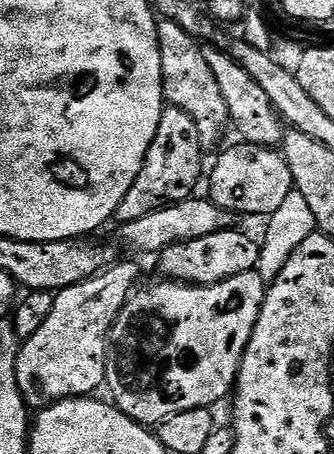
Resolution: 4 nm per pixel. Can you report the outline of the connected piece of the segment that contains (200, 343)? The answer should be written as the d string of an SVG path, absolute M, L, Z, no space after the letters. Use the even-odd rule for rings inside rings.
M260 271L244 272L221 280L217 284L187 284L184 282L165 282L169 284L153 284L150 288L134 291L126 300L119 314L115 318L113 327L109 330L109 339L105 345L105 384L113 397L112 403L120 407L122 414L130 420L137 421L142 426L156 426L169 416L179 412L186 412L192 408L209 408L216 400L221 400L225 395L230 395L234 387L238 371L241 366L241 357L245 354L245 346L249 342L249 335L261 313L261 303L265 301L267 280L260 276Z

